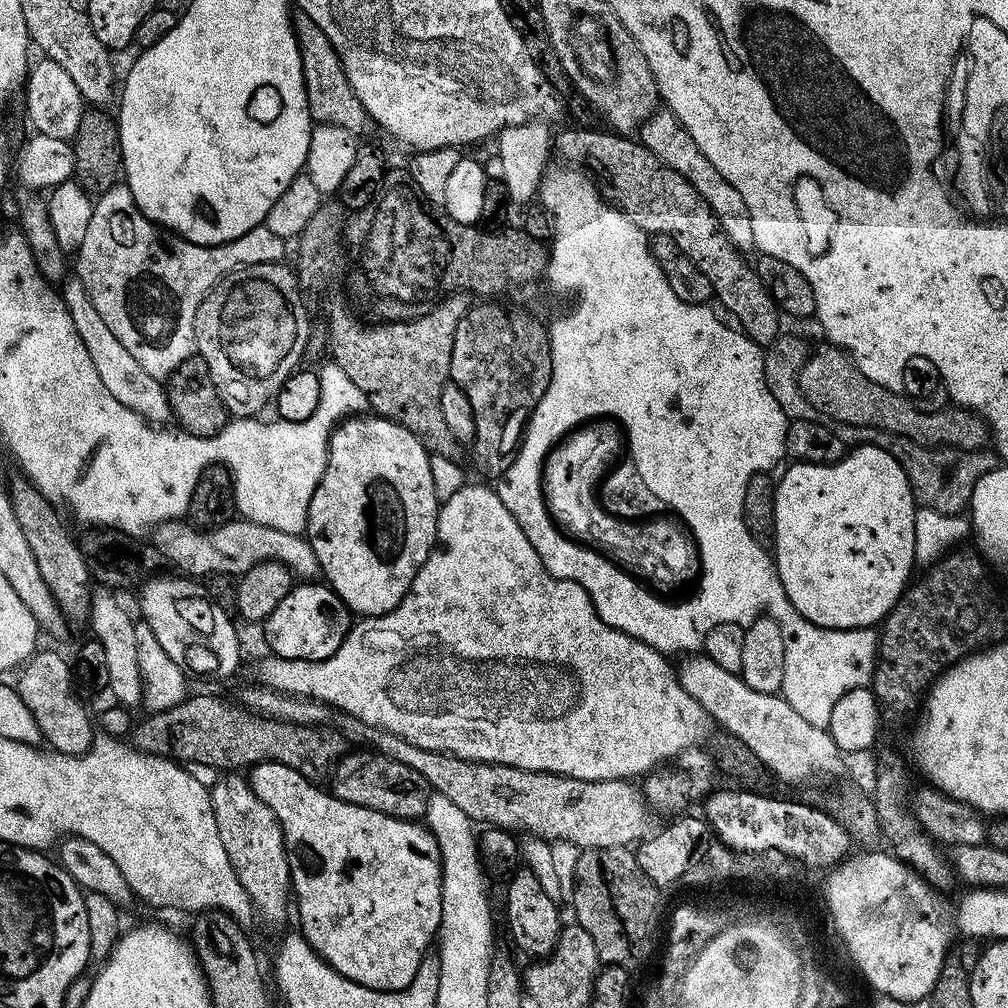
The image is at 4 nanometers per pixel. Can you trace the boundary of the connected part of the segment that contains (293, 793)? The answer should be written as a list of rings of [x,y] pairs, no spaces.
[[[257,764],[251,769],[250,779],[254,794],[274,810],[274,814],[280,823],[280,829],[284,835],[284,845],[288,851],[288,865],[292,871],[292,890],[294,893],[294,908],[300,911],[300,925],[298,931],[304,937],[306,943],[324,959],[338,974],[350,978],[367,988],[373,988],[379,992],[400,992],[418,974],[418,966],[424,960],[429,951],[428,943],[437,939],[440,931],[440,919],[442,918],[442,870],[440,869],[440,851],[434,834],[423,823],[415,820],[399,820],[393,816],[387,816],[381,812],[375,812],[369,808],[359,808],[357,804],[351,804],[340,800],[331,791],[323,792],[315,788],[313,781],[307,776],[290,770],[285,764]]]

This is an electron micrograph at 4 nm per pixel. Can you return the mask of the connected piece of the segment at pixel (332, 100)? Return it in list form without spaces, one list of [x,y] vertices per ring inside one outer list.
[[[297,11],[294,16],[296,41],[300,44],[300,57],[304,65],[304,89],[308,95],[308,112],[316,124],[333,124],[342,126],[354,134],[360,134],[370,121],[362,102],[358,102],[358,94],[354,94],[354,86],[350,86],[350,78],[346,78],[346,70],[326,34],[308,17],[305,12]]]

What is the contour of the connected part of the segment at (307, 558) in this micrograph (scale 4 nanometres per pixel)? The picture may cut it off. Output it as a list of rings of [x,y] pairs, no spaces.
[[[180,518],[168,520],[151,529],[150,542],[167,563],[169,560],[176,567],[173,569],[192,578],[211,577],[213,574],[236,578],[267,560],[277,560],[279,564],[284,564],[304,582],[315,581],[321,575],[318,558],[303,535],[274,530],[270,526],[262,526],[243,518],[232,518],[227,523],[207,530],[201,530]]]

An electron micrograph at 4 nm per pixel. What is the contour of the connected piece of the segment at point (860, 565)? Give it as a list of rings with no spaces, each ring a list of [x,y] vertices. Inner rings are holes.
[[[862,444],[853,447],[837,464],[801,464],[793,463],[792,468],[784,472],[781,480],[775,481],[776,497],[774,498],[774,559],[778,578],[798,614],[811,624],[820,628],[870,628],[879,625],[890,609],[900,601],[900,595],[910,583],[912,568],[916,564],[916,547],[914,546],[914,522],[916,521],[917,502],[912,496],[912,487],[902,470],[902,466],[885,448],[874,444]]]

